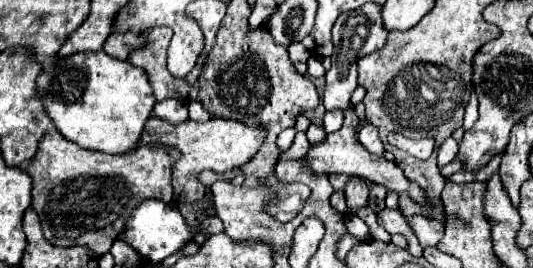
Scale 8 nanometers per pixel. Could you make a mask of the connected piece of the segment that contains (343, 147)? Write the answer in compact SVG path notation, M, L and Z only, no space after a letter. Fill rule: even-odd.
M354 108L344 110L344 126L338 132L326 134L326 138L320 144L310 144L310 150L306 152L306 156L302 158L302 162L306 164L306 168L314 174L350 174L350 176L360 176L366 180L372 180L376 184L386 186L388 190L394 190L398 194L408 192L414 200L420 200L426 204L426 196L424 192L420 192L420 188L416 188L416 184L408 184L406 176L400 172L400 168L394 162L384 160L384 156L374 156L372 152L368 152L360 140L358 140L358 116L354 114Z

